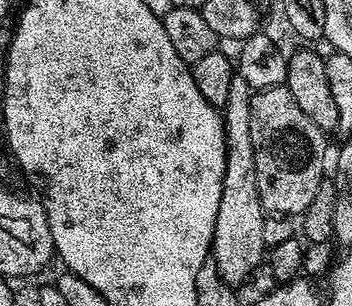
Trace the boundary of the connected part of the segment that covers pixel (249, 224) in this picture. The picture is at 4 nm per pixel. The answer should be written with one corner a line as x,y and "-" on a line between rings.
235,76
222,114
226,133
224,156
224,188
220,192
220,212
216,212
216,228
212,261
228,285
238,288
249,283
250,274
263,265
268,248
264,244
264,220
268,216
260,204
260,188
256,188
256,152
252,148
252,91
243,78

